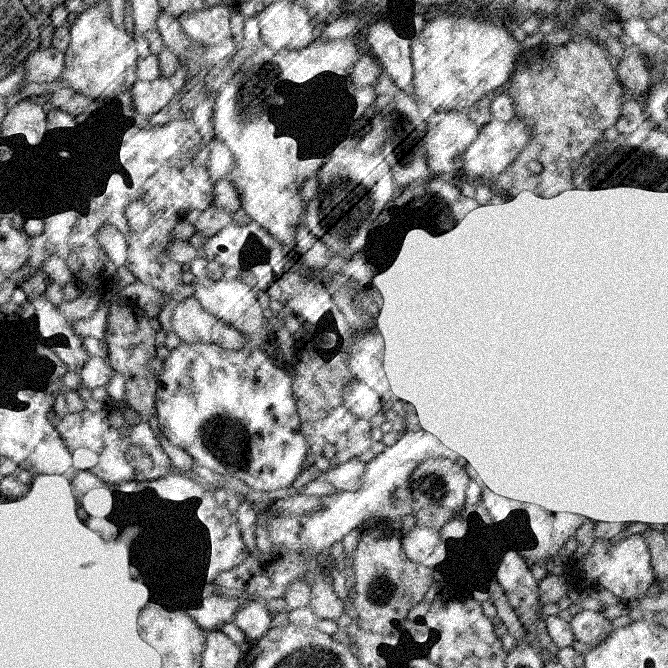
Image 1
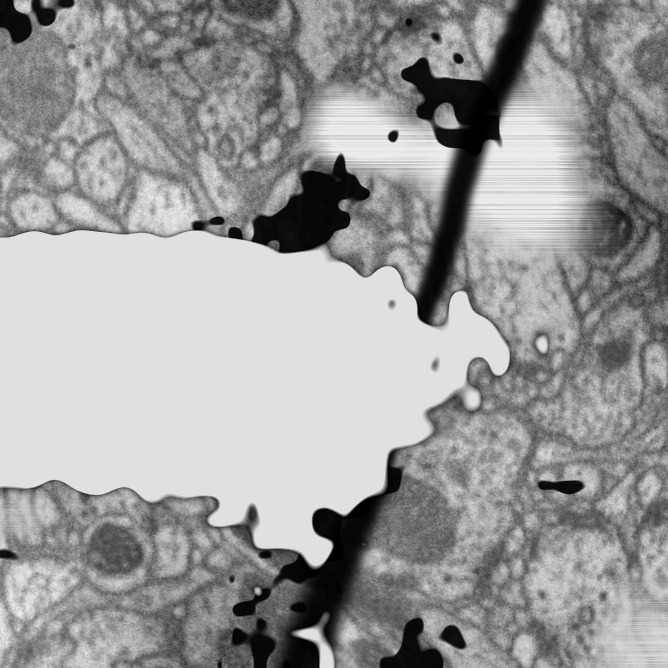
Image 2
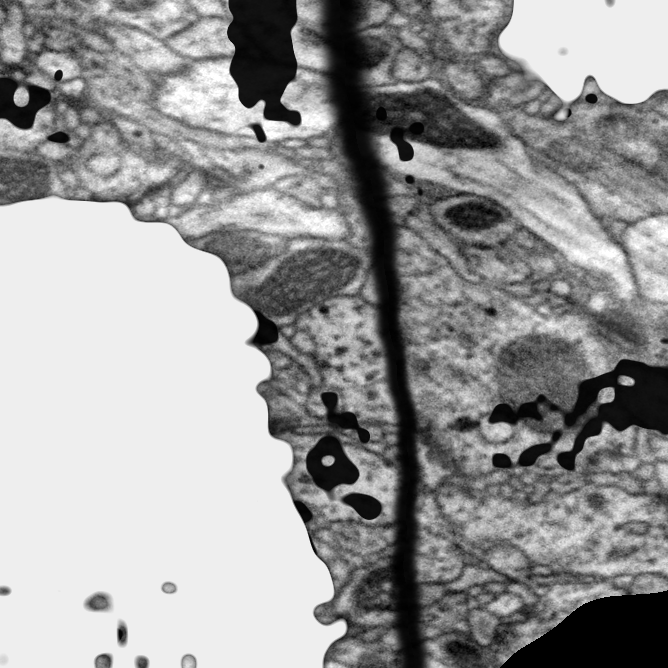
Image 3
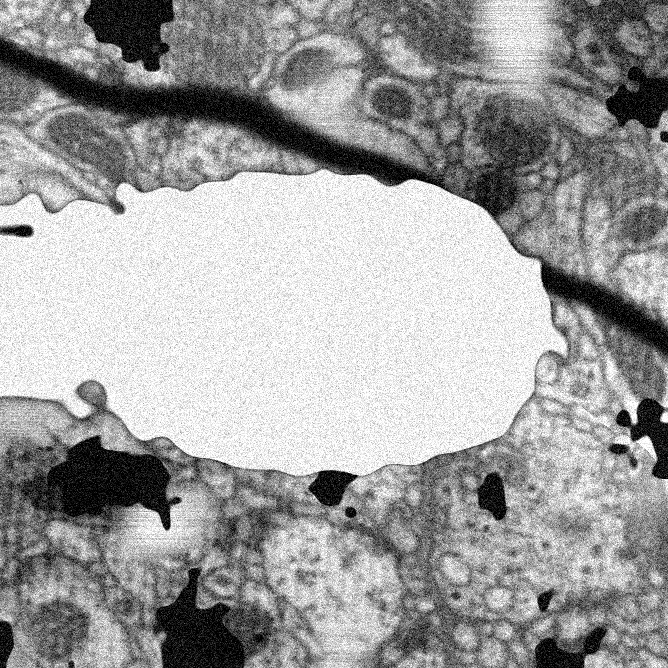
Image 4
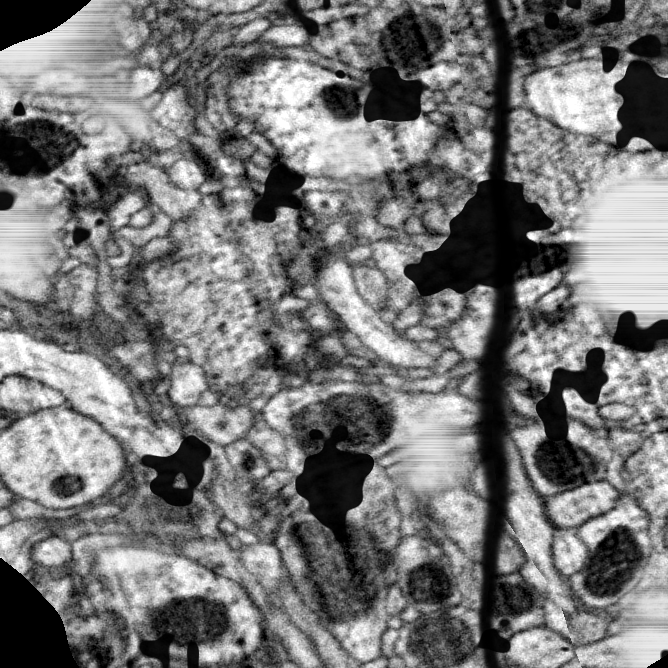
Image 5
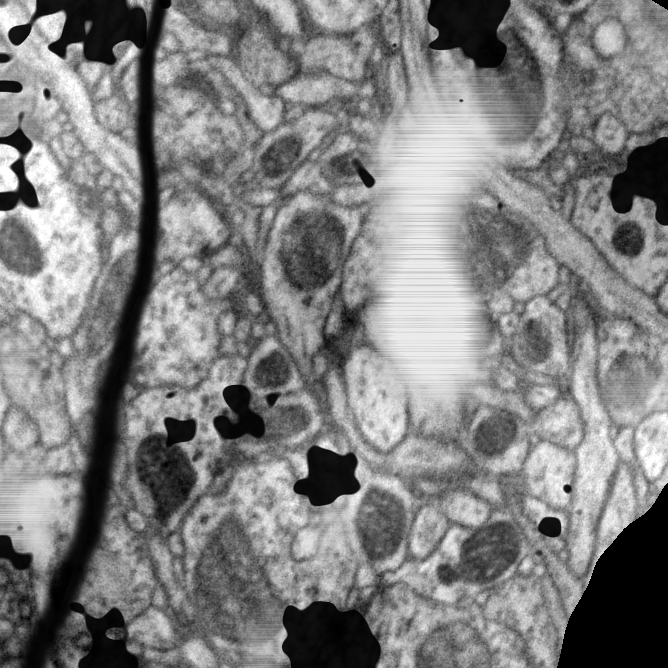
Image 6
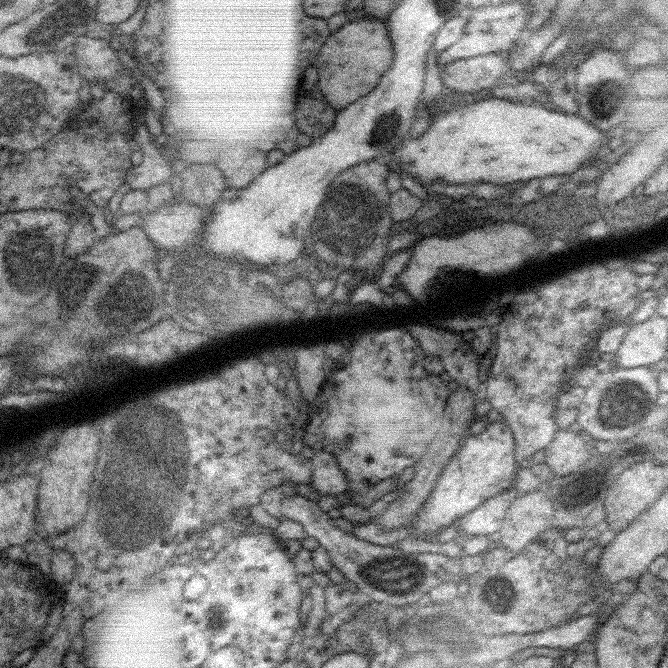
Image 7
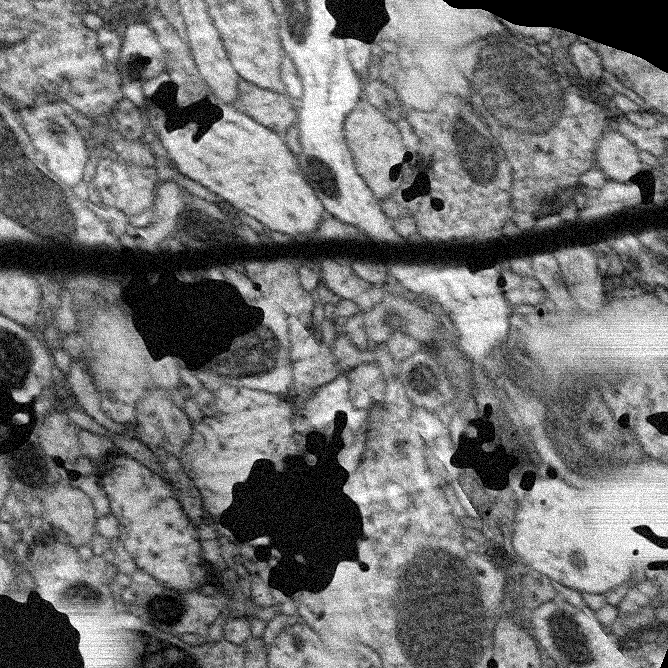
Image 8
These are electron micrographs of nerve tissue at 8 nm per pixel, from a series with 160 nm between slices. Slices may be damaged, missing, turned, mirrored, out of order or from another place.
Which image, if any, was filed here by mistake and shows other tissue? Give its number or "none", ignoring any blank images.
1

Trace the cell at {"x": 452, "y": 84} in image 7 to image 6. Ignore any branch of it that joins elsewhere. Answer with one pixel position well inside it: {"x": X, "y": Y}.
{"x": 428, "y": 524}

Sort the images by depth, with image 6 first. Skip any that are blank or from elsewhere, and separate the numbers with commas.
6, 5, 4, 2, 3, 8, 7

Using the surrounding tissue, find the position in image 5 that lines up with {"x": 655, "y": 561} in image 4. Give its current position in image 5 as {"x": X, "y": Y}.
{"x": 93, "y": 319}

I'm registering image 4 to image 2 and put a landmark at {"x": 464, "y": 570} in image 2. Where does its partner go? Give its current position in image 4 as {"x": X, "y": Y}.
{"x": 607, "y": 595}

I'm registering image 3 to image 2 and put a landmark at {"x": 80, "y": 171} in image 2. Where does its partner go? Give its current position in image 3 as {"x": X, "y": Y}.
{"x": 218, "y": 17}

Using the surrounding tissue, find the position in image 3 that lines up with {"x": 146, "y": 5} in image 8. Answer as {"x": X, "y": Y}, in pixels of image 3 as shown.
{"x": 34, "y": 32}

